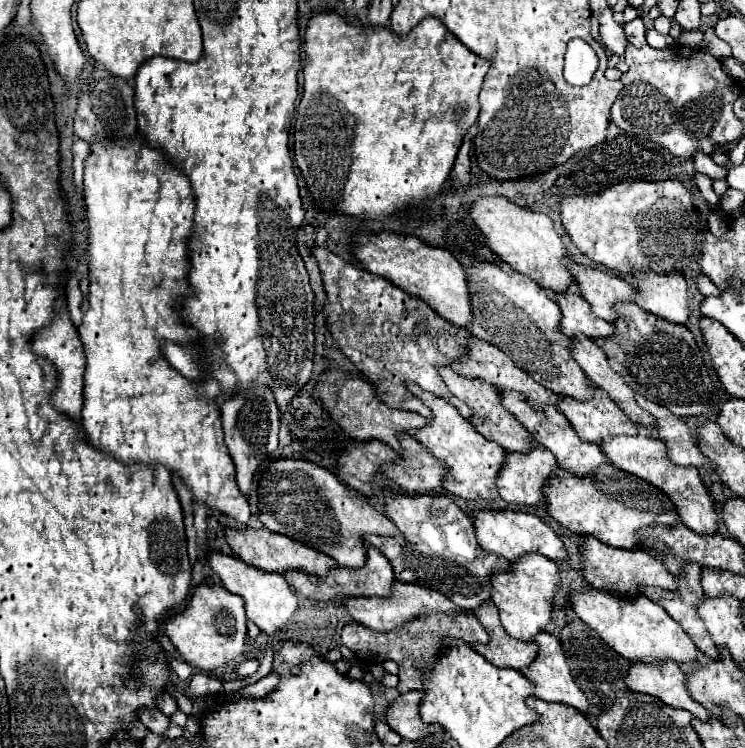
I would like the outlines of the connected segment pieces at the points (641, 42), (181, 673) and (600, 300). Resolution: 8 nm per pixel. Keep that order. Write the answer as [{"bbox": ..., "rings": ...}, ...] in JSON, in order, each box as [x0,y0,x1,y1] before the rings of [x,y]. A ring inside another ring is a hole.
[{"bbox":[624,17,646,47],"rings":[[[640,17],[630,21],[630,23],[626,23],[624,25],[624,33],[626,33],[628,43],[632,43],[634,47],[644,47],[646,45],[646,37],[644,37],[646,29],[644,29],[644,23],[642,23]]]},{"bbox":[170,659,192,681],"rings":[[[170,659],[170,669],[172,669],[182,681],[186,681],[186,679],[192,677],[192,665],[188,665],[188,663],[182,661],[182,659]]]},{"bbox":[566,261,636,323],"rings":[[[568,261],[566,267],[572,271],[572,279],[580,289],[580,295],[588,301],[594,315],[614,323],[614,303],[618,301],[634,301],[636,291],[626,281],[614,273],[604,273],[596,267],[584,267],[576,261]]]}]

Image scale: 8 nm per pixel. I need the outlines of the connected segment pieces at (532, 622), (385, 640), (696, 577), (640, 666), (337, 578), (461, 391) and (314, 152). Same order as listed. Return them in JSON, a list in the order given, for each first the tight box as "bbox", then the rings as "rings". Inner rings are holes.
[{"bbox":[492,555,560,641],"rings":[[[524,555],[512,563],[512,571],[496,571],[492,575],[492,601],[498,609],[502,627],[514,639],[532,641],[536,633],[546,631],[552,613],[552,597],[560,581],[560,569],[556,563],[544,559],[542,555]]]},{"bbox":[342,611,488,693],"rings":[[[420,611],[420,615],[416,615],[416,619],[404,627],[398,627],[396,631],[384,631],[384,633],[376,633],[360,623],[346,623],[342,629],[342,643],[352,649],[364,663],[382,663],[382,661],[396,661],[400,671],[398,671],[398,691],[406,693],[412,689],[422,689],[422,671],[424,669],[432,669],[434,659],[438,657],[440,649],[442,649],[442,639],[446,637],[454,637],[454,639],[462,639],[468,645],[474,643],[488,643],[488,633],[484,631],[484,627],[480,625],[480,621],[472,615],[472,611],[456,611],[456,615],[436,615],[436,611]]]},{"bbox":[644,563,718,659],"rings":[[[686,563],[684,571],[680,571],[676,579],[678,591],[660,591],[656,587],[644,587],[644,595],[656,605],[662,605],[664,611],[688,633],[688,637],[704,655],[716,659],[718,649],[712,643],[704,623],[696,615],[696,605],[706,597],[700,587],[700,565]]]},{"bbox":[626,663,708,721],"rings":[[[632,663],[626,683],[634,693],[648,693],[664,701],[668,707],[686,709],[694,717],[706,721],[708,711],[688,695],[682,679],[684,673],[676,663],[660,663],[660,667],[648,667],[648,663]]]},{"bbox":[284,545,394,601],"rings":[[[370,545],[368,547],[368,561],[360,569],[332,567],[332,571],[328,571],[326,579],[316,579],[316,575],[308,575],[306,571],[286,571],[284,577],[288,579],[288,583],[292,583],[292,587],[300,595],[312,597],[312,599],[320,599],[320,601],[330,601],[330,599],[340,599],[342,595],[352,595],[352,597],[388,597],[392,581],[394,581],[394,571],[392,571],[388,559],[376,547]]]},{"bbox":[440,367,534,453],"rings":[[[440,367],[440,377],[444,377],[444,383],[446,383],[448,391],[452,395],[456,395],[458,399],[462,399],[472,409],[470,423],[476,427],[478,433],[482,433],[486,439],[496,441],[506,451],[524,453],[524,451],[528,451],[532,447],[534,437],[528,435],[528,431],[500,405],[500,397],[498,397],[498,393],[496,393],[496,389],[492,385],[484,383],[482,379],[472,379],[472,377],[456,375],[456,371],[452,371],[450,367]]]},{"bbox":[294,11,490,219],"rings":[[[334,11],[316,13],[308,21],[308,27],[304,33],[304,53],[306,53],[306,61],[304,61],[306,65],[302,71],[304,93],[298,105],[298,117],[294,125],[294,157],[308,183],[308,191],[314,197],[316,205],[328,211],[354,215],[358,219],[382,219],[384,215],[392,215],[400,209],[406,209],[408,205],[416,205],[434,197],[452,171],[452,165],[460,149],[460,143],[466,135],[466,129],[474,125],[478,119],[478,113],[480,113],[478,93],[482,87],[482,79],[486,77],[490,69],[490,63],[486,59],[480,59],[470,49],[466,49],[460,41],[456,41],[456,35],[452,35],[444,27],[444,23],[436,17],[424,17],[410,33],[396,35],[390,31],[390,27],[356,27],[352,23],[346,23],[346,19]]]}]

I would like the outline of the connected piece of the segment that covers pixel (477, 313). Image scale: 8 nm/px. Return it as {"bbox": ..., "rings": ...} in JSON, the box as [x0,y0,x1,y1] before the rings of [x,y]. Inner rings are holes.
{"bbox":[466,261,592,399],"rings":[[[476,261],[466,267],[468,293],[472,303],[472,323],[466,325],[472,335],[504,351],[522,371],[532,375],[540,385],[558,395],[590,399],[592,385],[580,365],[570,357],[568,337],[560,333],[560,309],[548,293],[522,273],[506,273],[502,267]]]}

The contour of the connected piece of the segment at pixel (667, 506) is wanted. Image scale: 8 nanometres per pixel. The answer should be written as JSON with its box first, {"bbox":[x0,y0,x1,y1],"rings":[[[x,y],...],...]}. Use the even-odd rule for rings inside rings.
{"bbox":[544,465,680,549],"rings":[[[602,465],[594,471],[594,475],[586,477],[576,477],[568,471],[556,469],[552,479],[544,485],[544,503],[548,513],[566,529],[578,535],[592,535],[602,543],[622,549],[636,547],[634,531],[638,531],[640,527],[646,527],[650,523],[680,523],[676,507],[660,489],[612,465]]]}

